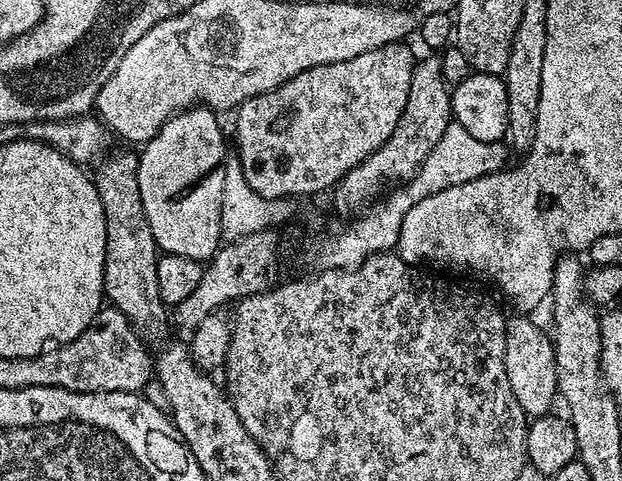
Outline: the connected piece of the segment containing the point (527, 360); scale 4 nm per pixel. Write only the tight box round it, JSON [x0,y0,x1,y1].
[506,314,558,418]

